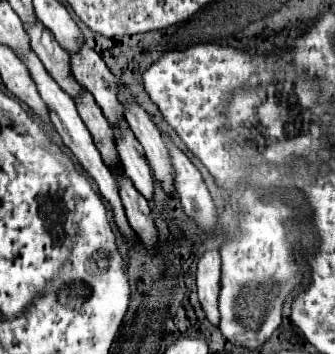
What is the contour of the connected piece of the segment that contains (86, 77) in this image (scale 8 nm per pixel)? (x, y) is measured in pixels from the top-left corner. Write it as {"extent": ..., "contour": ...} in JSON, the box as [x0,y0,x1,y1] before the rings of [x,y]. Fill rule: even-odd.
{"extent":[69,43,123,121],"contour":[[[85,43],[79,45],[77,53],[69,53],[71,73],[83,85],[91,91],[97,105],[101,107],[107,121],[117,121],[117,117],[123,117],[121,103],[117,101],[117,79],[107,69],[103,59]]]}

